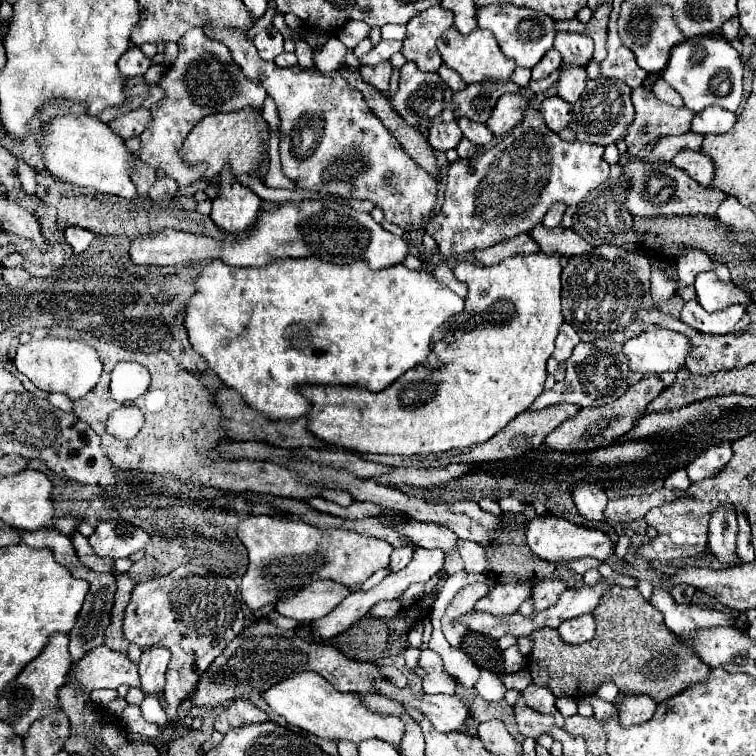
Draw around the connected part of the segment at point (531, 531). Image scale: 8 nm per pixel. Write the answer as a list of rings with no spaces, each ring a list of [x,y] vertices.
[[[540,515],[538,519],[530,521],[526,527],[526,539],[528,539],[528,547],[540,559],[546,559],[546,561],[580,559],[580,557],[596,557],[600,561],[608,561],[614,555],[614,543],[606,533],[576,525],[576,523],[556,517],[556,515]]]

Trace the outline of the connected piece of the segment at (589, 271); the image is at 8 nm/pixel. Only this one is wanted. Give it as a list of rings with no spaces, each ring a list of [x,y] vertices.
[[[600,245],[590,253],[576,255],[568,259],[568,265],[562,269],[562,315],[564,321],[574,327],[582,341],[612,339],[616,343],[626,343],[632,335],[640,335],[650,325],[660,325],[684,333],[690,339],[690,327],[672,315],[664,315],[650,303],[650,263],[642,253],[618,249],[616,245]]]

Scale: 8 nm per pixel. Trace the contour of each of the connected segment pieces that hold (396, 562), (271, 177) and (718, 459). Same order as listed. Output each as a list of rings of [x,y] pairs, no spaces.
[[[406,545],[406,547],[394,549],[394,551],[392,551],[392,557],[390,557],[388,571],[390,571],[390,573],[398,573],[400,569],[404,569],[404,567],[410,563],[410,559],[412,559],[414,551],[416,551],[416,547],[414,547],[414,545]]]
[[[274,129],[270,131],[269,141],[269,170],[265,177],[264,184],[267,187],[283,188],[294,191],[296,189],[295,183],[288,179],[281,168],[281,161],[279,157],[279,142],[280,130]]]
[[[722,443],[716,447],[710,447],[708,451],[704,451],[702,455],[698,455],[688,467],[688,477],[692,483],[698,483],[702,479],[714,477],[718,471],[722,471],[726,467],[726,463],[732,457],[732,449],[730,443]]]

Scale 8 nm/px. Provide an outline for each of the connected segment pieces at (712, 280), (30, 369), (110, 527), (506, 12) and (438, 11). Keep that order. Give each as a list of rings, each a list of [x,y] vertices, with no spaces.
[[[714,271],[698,273],[696,281],[694,281],[694,289],[696,289],[698,303],[710,313],[726,309],[736,303],[740,303],[740,305],[750,303],[750,295],[744,289],[740,289],[732,283],[720,283]]]
[[[56,337],[32,339],[18,347],[14,365],[38,389],[48,393],[64,393],[72,401],[84,397],[90,389],[94,389],[102,375],[102,363],[98,359],[98,353],[90,345],[74,339],[56,339]]]
[[[114,521],[100,523],[96,531],[88,537],[92,551],[108,559],[128,557],[130,553],[144,549],[148,541],[150,537],[140,527],[134,527],[130,523],[114,523]]]
[[[510,3],[478,7],[476,9],[476,21],[478,21],[480,29],[488,29],[494,33],[498,47],[502,49],[502,53],[508,59],[514,59],[518,67],[526,67],[526,69],[532,69],[542,59],[542,55],[552,47],[552,41],[556,37],[552,17],[548,17],[540,11],[526,9],[526,7],[516,7]]]
[[[432,5],[430,9],[412,17],[406,25],[408,37],[404,39],[402,55],[408,61],[416,63],[420,71],[430,71],[430,73],[438,71],[442,59],[436,51],[436,39],[446,29],[452,27],[452,21],[454,21],[452,11],[440,5]]]

